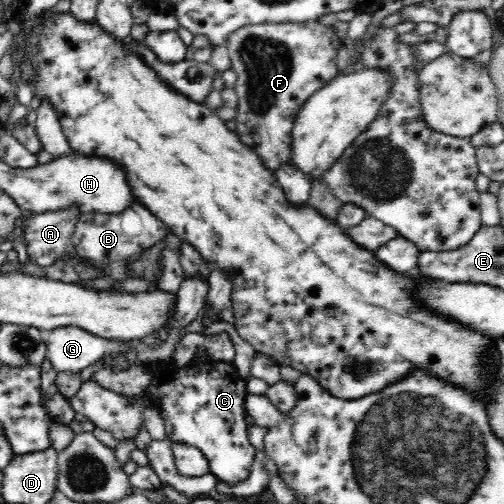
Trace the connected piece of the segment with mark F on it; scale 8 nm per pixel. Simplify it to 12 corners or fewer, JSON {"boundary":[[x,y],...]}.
{"boundary":[[316,20],[244,26],[226,46],[235,133],[270,173],[340,73]]}

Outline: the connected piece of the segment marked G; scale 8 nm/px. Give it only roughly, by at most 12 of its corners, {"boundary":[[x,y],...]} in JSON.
{"boundary":[[79,326],[42,335],[57,373],[78,373],[105,356],[126,356],[126,342]]}

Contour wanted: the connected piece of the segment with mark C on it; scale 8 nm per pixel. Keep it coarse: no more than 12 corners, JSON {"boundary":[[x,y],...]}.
{"boundary":[[144,363],[170,442],[218,480],[251,474],[247,379],[234,363]]}

